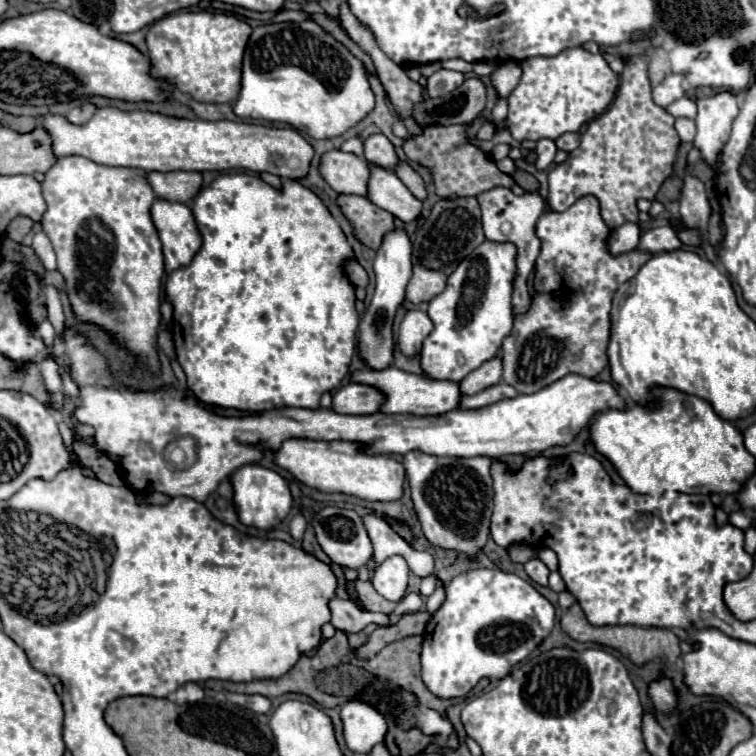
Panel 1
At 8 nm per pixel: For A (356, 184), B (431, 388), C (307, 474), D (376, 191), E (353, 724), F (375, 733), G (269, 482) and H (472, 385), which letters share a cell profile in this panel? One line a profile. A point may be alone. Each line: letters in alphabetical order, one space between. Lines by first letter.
A
B
C
D
E F
G
H

